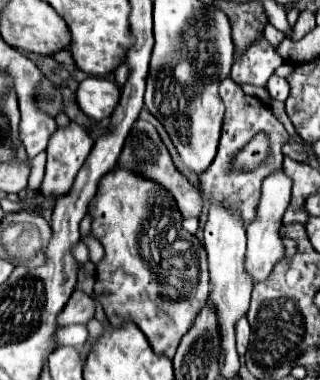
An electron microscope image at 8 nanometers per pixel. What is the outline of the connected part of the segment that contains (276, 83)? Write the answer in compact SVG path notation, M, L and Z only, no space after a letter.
M273 75L267 83L267 91L271 93L271 97L275 97L277 101L285 101L287 99L287 93L289 93L289 87L287 87L287 79L279 77L279 75Z

